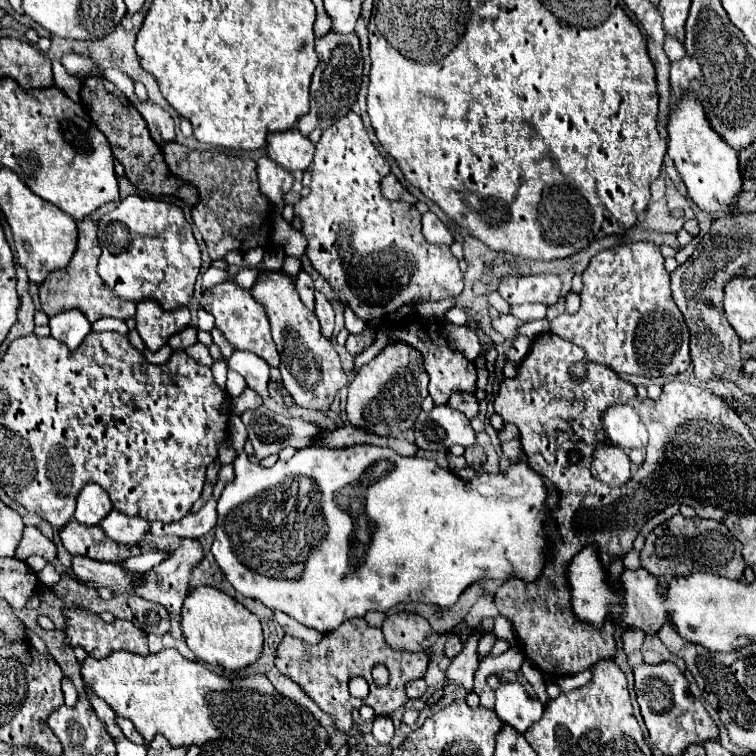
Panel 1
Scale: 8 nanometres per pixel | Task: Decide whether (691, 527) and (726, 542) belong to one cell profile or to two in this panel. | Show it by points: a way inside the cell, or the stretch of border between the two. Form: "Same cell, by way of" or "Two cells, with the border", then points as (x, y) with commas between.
Same cell, by way of (707, 534)

